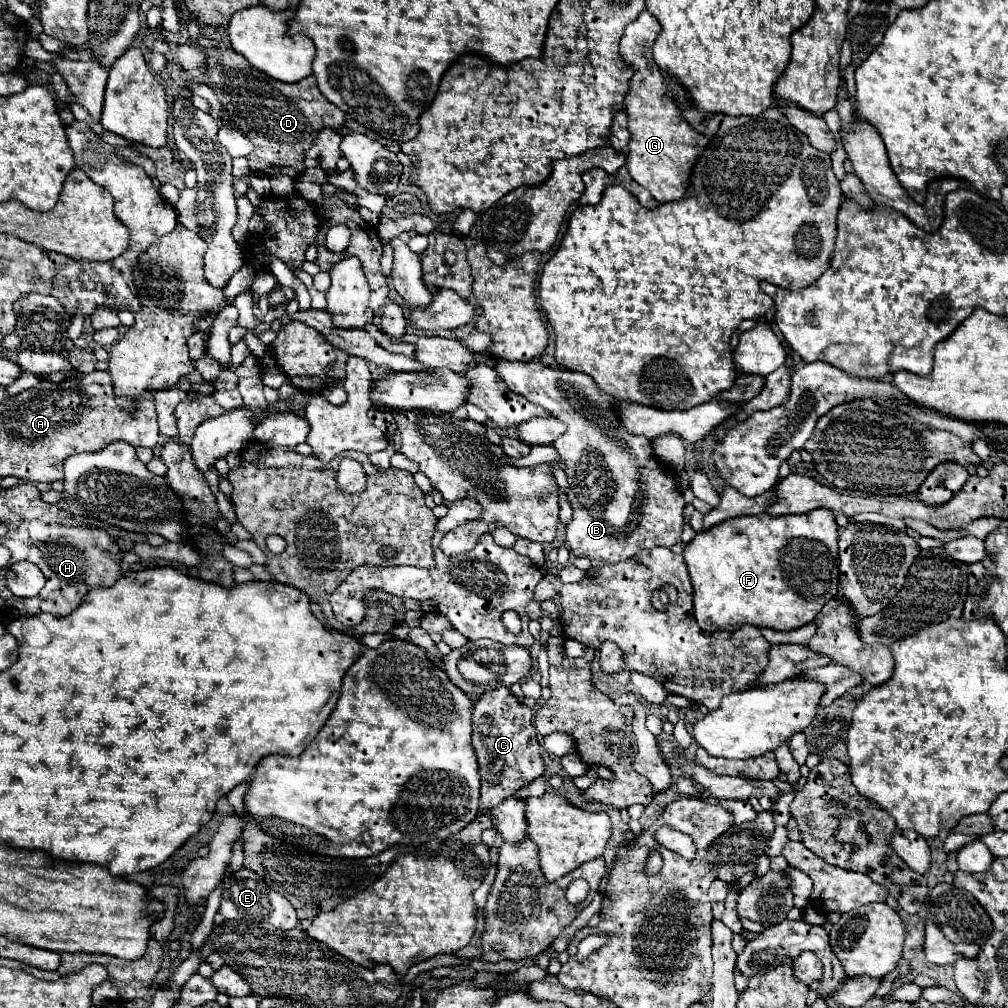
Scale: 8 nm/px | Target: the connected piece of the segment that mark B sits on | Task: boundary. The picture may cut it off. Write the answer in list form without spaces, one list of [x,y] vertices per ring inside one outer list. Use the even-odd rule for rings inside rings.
[[[539,359],[527,363],[499,361],[495,371],[515,393],[527,397],[535,405],[541,405],[543,409],[547,409],[555,417],[561,417],[567,423],[565,435],[561,435],[553,443],[553,447],[559,453],[559,459],[563,461],[569,479],[567,495],[573,507],[573,519],[567,525],[567,543],[575,557],[587,557],[595,563],[619,563],[633,557],[641,549],[671,547],[675,543],[681,543],[681,511],[685,507],[685,499],[677,487],[677,477],[673,473],[667,473],[665,465],[655,457],[651,439],[643,435],[633,435],[625,429],[617,413],[615,399],[601,391],[595,379],[585,373],[547,367]]]

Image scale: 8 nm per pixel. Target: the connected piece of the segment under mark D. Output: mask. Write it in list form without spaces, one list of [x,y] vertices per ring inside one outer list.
[[[183,21],[179,33],[165,33],[165,37],[171,43],[171,53],[167,55],[169,79],[181,87],[187,87],[189,81],[207,83],[217,93],[233,121],[249,131],[249,137],[255,145],[247,157],[251,171],[296,178],[306,169],[303,162],[305,151],[309,149],[307,137],[317,135],[325,127],[331,127],[337,133],[345,133],[347,115],[325,99],[313,75],[291,85],[275,81],[263,75],[259,69],[249,67],[249,63],[241,55],[235,55],[235,51],[231,51],[231,47],[225,43],[213,43],[209,39],[191,41]]]

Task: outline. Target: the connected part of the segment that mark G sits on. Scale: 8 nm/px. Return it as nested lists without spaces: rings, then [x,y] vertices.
[[[643,11],[633,23],[627,25],[621,39],[619,55],[633,67],[633,77],[629,81],[629,93],[625,95],[625,111],[629,117],[631,141],[627,147],[627,169],[631,177],[645,187],[659,203],[675,201],[683,197],[687,185],[687,175],[691,163],[699,157],[699,151],[711,141],[711,135],[717,131],[723,115],[705,117],[705,133],[699,133],[685,121],[683,111],[691,107],[691,97],[683,85],[673,79],[667,79],[655,59],[653,59],[653,37],[659,33],[659,23],[655,15]]]

